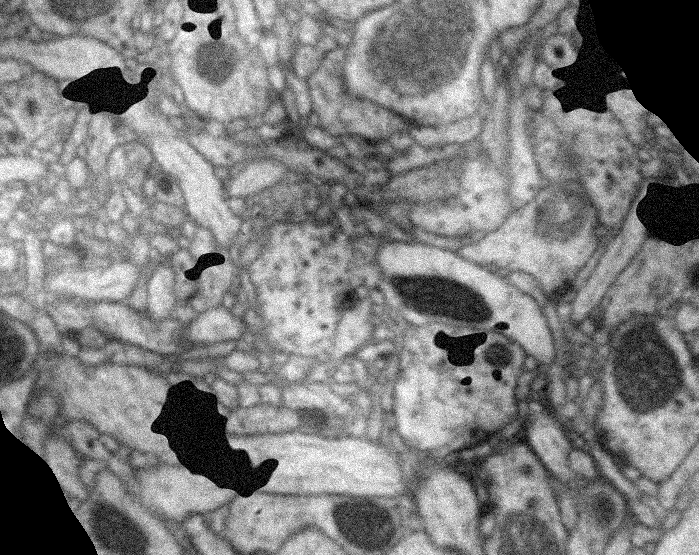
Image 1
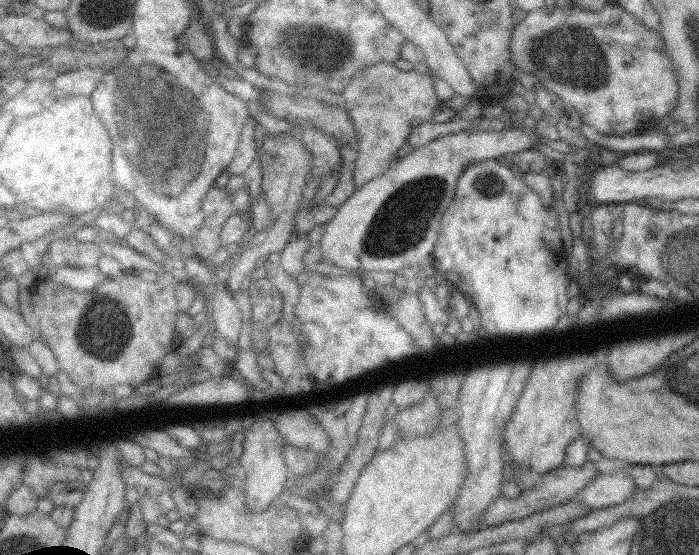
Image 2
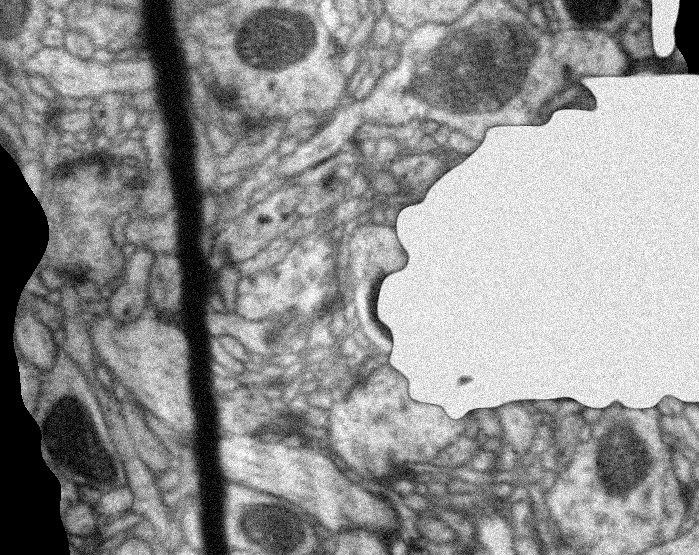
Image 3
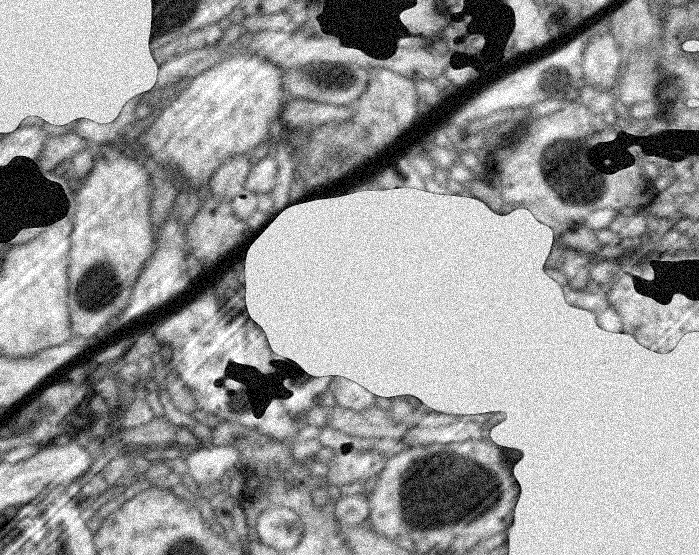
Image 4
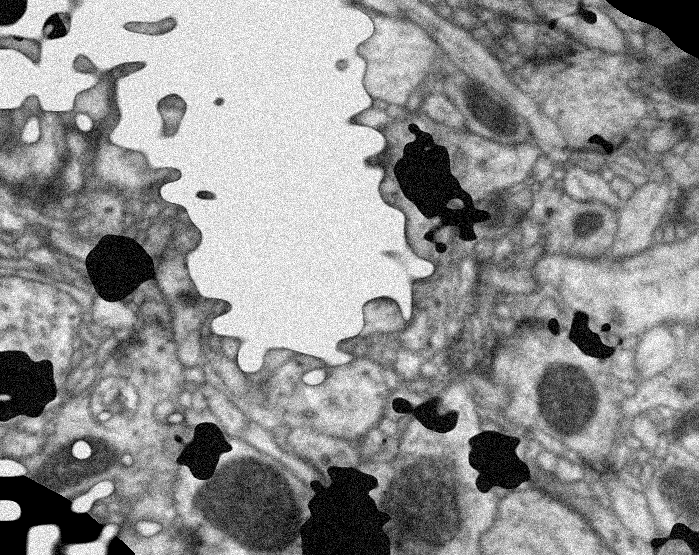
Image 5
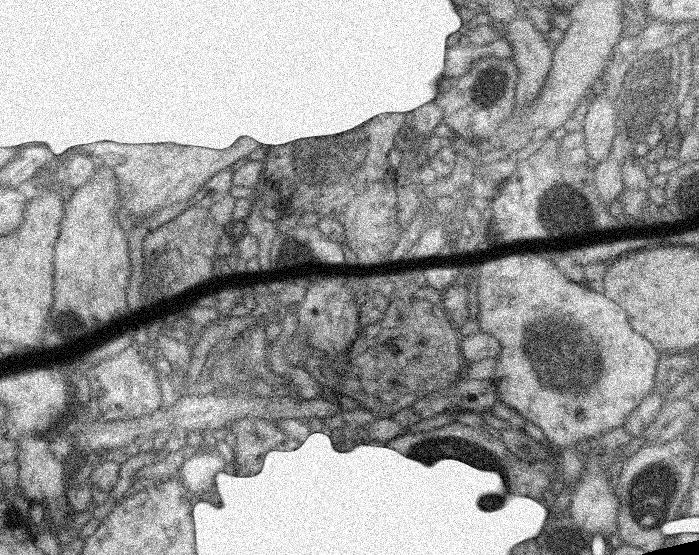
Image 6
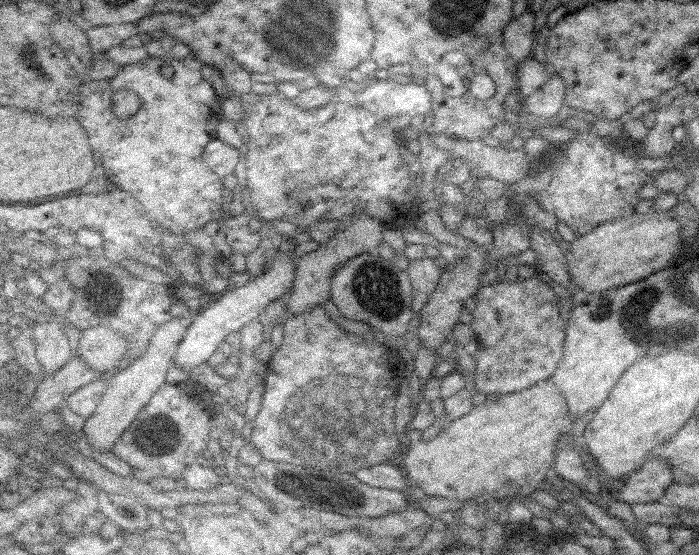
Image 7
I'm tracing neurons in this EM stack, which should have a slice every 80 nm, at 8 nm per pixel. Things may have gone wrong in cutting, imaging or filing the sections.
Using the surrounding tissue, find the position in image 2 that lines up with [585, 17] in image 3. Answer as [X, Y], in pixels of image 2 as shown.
[128, 11]

